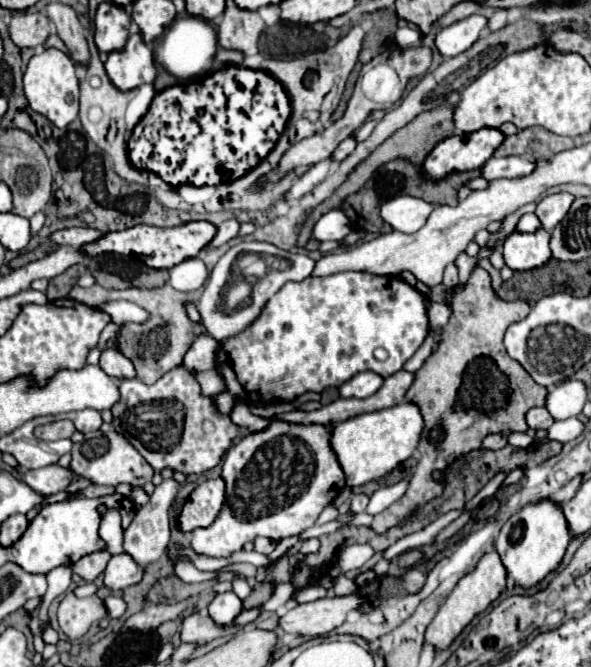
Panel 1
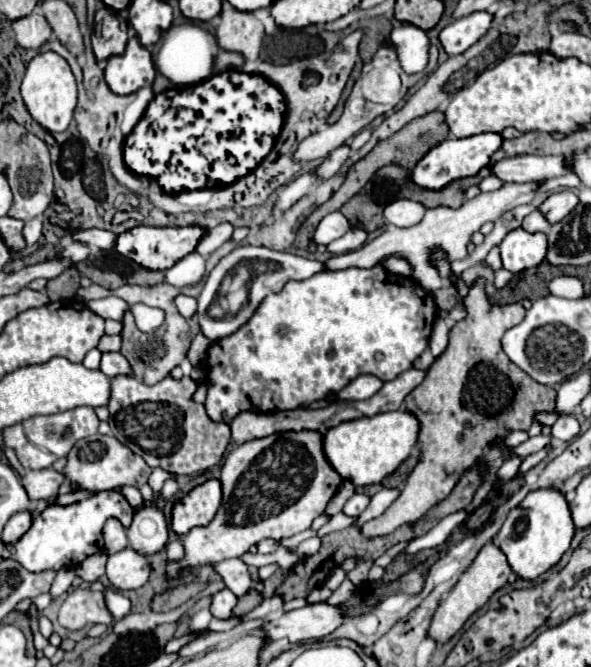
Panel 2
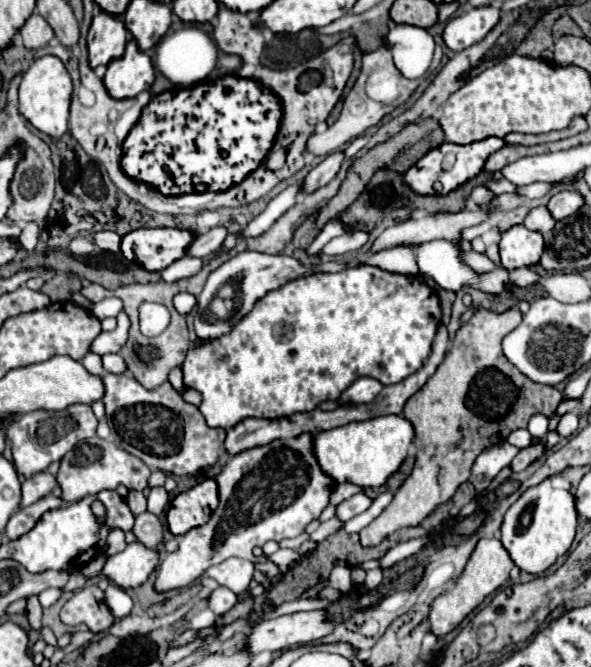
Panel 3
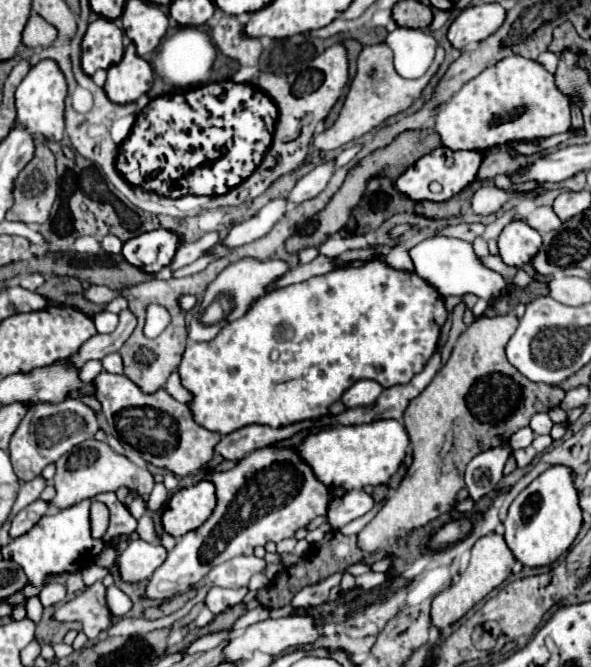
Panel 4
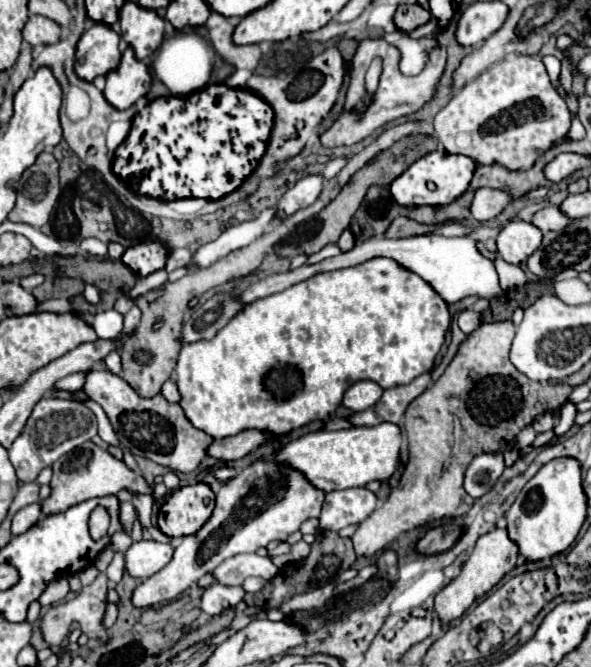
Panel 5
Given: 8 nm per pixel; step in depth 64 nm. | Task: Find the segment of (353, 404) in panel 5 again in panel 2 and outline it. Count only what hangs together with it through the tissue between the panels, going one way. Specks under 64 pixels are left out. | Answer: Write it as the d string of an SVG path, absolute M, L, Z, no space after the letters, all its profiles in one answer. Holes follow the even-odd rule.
M372 374L356 376L356 380L352 380L348 386L344 386L338 392L338 398L342 398L342 400L368 400L370 396L374 396L382 388L382 384L384 382Z

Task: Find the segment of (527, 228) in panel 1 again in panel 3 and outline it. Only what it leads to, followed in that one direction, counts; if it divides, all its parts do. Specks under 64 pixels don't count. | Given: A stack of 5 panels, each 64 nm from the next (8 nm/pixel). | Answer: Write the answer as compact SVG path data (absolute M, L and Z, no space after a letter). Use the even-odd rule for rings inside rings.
M546 206L532 208L530 214L528 214L526 220L524 220L524 226L526 226L528 230L536 230L536 232L540 232L540 234L550 232L550 230L554 228L554 224L556 224L556 222L554 222L554 218L550 216L550 212L548 212Z

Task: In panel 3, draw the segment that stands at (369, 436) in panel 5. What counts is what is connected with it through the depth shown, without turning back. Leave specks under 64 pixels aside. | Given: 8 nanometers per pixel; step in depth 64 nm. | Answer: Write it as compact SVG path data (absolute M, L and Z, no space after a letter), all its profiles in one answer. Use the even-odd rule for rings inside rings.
M378 416L364 422L344 424L314 436L314 452L322 470L336 482L352 482L360 488L380 488L404 462L414 440L412 422L404 416Z

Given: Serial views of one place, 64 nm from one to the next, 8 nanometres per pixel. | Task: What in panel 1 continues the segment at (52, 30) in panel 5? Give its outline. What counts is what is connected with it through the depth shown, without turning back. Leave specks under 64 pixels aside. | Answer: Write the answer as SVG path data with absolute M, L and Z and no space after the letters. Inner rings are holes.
M18 12L10 20L12 42L20 48L38 48L46 42L50 24L44 12Z

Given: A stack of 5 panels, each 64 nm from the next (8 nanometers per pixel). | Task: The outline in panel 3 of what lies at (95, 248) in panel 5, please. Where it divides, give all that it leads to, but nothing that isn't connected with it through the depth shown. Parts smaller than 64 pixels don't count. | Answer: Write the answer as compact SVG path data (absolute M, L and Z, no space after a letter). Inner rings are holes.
M78 236L78 238L74 238L72 242L70 242L70 252L74 254L74 256L86 256L86 254L90 254L92 250L94 250L94 242L90 240L90 238L84 238L84 236Z

